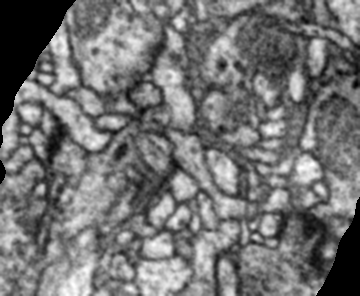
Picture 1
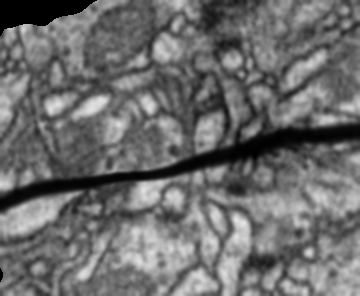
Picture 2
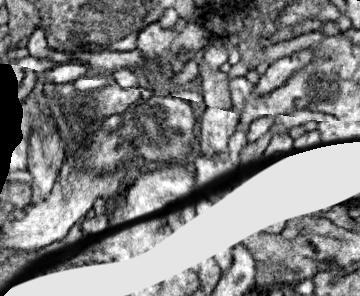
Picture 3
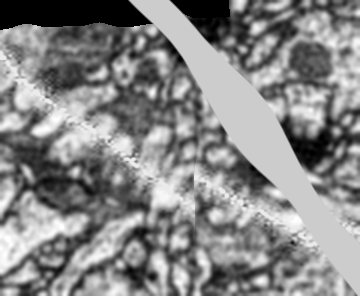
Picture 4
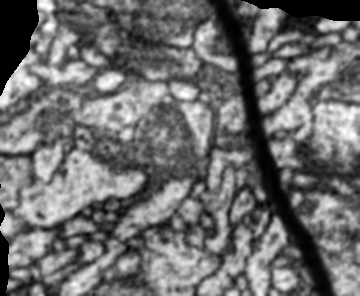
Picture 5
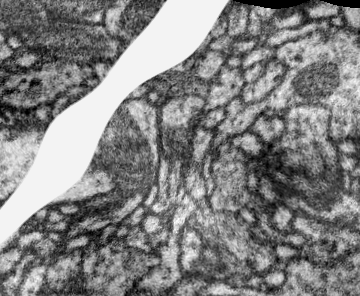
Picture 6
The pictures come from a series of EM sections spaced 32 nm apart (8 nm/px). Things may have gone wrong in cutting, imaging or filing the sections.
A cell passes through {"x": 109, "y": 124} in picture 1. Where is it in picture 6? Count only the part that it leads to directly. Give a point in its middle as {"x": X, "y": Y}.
{"x": 191, "y": 241}

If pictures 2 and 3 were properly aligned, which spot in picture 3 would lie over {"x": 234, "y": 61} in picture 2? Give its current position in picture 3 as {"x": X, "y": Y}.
{"x": 219, "y": 56}

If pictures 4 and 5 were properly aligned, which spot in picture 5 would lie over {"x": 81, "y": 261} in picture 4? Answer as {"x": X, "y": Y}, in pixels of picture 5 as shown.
{"x": 136, "y": 218}

